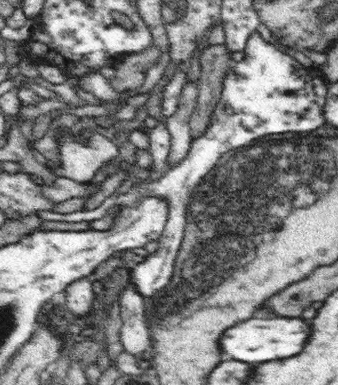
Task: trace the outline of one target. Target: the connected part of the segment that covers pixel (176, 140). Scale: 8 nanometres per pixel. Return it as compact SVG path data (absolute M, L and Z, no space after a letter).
M186 81L179 96L180 102L176 112L166 120L166 127L171 136L171 147L167 156L167 164L170 167L182 162L190 150L193 140L190 130L190 116L196 106L197 94L197 83Z

